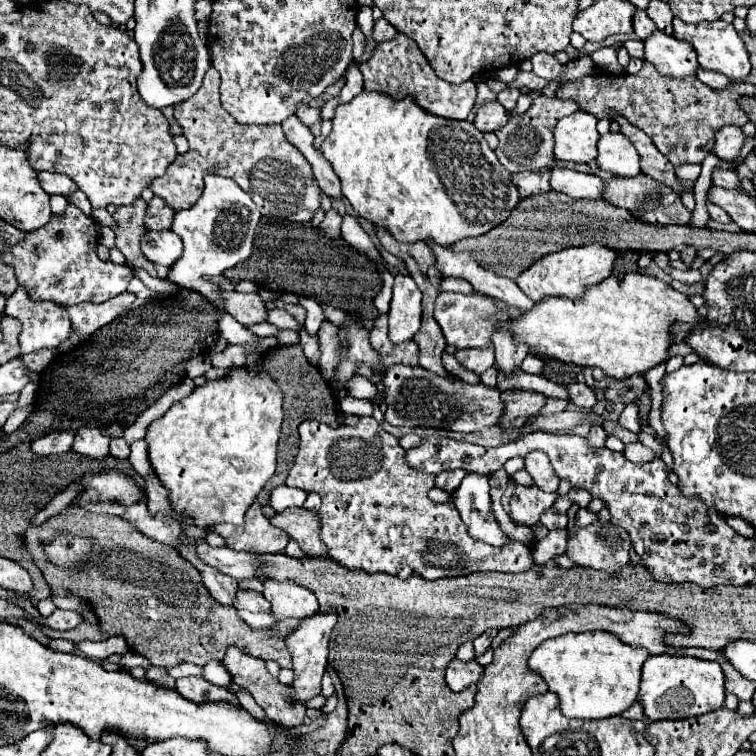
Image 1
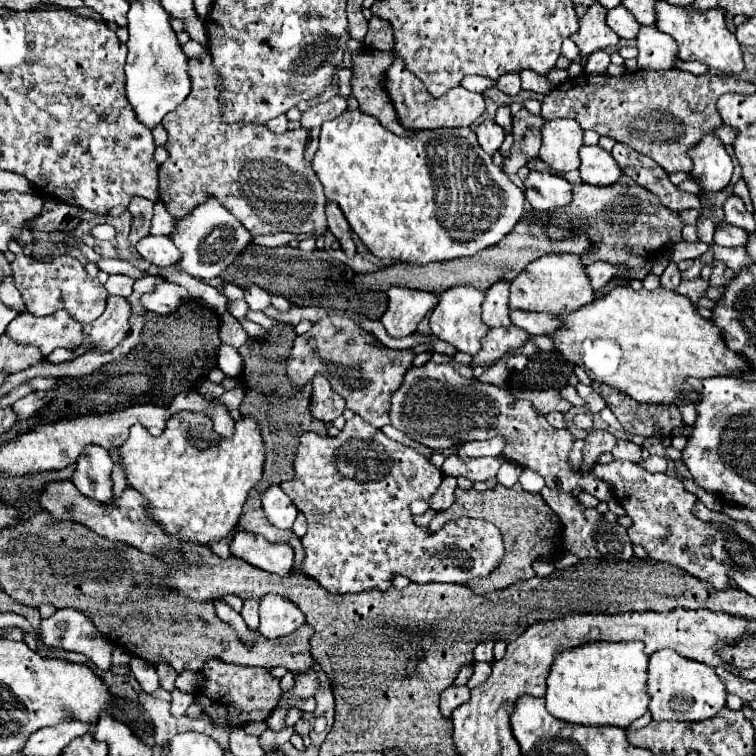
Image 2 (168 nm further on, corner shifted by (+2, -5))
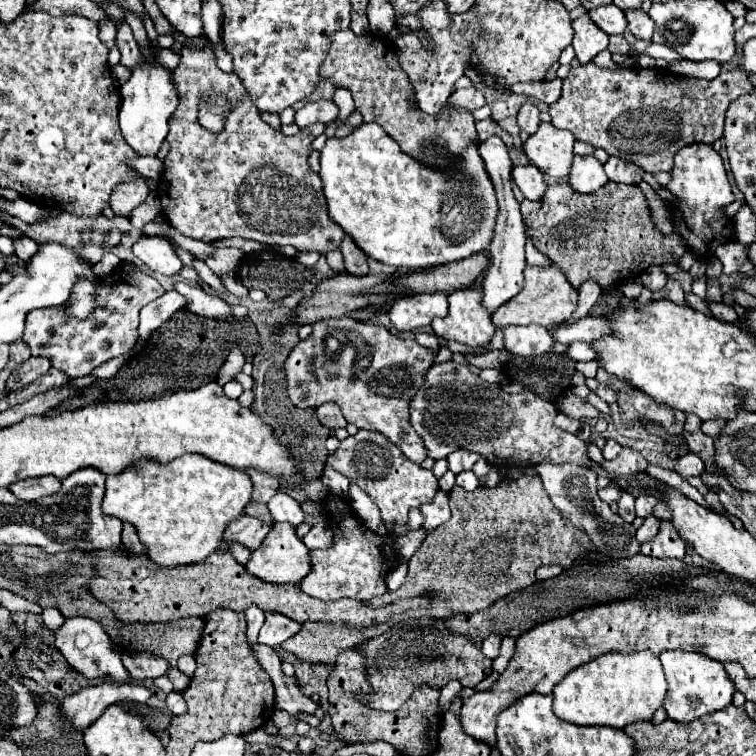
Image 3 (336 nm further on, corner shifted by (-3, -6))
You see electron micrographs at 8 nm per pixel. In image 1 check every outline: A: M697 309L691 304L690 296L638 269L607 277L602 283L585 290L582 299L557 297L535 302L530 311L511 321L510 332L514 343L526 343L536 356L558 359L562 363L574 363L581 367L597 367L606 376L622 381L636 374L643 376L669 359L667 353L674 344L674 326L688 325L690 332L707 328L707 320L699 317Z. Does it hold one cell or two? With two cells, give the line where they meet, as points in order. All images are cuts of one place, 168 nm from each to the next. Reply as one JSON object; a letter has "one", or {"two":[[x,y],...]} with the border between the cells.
{"A":"one"}

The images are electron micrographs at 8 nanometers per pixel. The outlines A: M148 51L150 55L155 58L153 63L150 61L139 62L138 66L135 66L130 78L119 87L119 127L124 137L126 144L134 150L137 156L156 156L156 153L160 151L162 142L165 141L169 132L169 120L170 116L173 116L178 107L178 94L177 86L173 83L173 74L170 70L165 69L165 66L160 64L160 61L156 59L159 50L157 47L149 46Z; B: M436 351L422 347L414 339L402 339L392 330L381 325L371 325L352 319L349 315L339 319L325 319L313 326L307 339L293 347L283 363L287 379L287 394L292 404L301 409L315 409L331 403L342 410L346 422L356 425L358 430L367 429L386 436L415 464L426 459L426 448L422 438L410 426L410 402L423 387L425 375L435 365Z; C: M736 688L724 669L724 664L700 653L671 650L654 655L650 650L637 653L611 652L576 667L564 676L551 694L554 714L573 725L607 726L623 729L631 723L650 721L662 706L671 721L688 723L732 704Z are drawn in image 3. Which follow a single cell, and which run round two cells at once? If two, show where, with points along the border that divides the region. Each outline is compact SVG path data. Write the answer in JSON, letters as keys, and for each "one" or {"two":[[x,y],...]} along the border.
{"A":"one","B":"one","C":{"two":[[659,656],[667,685],[663,705]]}}

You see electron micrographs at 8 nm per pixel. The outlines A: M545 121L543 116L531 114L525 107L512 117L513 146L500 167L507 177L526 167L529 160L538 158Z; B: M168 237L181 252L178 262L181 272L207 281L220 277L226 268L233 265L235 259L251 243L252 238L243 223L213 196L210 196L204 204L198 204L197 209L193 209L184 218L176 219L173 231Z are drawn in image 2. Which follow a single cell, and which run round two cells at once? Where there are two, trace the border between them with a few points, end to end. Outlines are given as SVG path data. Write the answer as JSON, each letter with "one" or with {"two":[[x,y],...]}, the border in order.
{"A":"one","B":"one"}

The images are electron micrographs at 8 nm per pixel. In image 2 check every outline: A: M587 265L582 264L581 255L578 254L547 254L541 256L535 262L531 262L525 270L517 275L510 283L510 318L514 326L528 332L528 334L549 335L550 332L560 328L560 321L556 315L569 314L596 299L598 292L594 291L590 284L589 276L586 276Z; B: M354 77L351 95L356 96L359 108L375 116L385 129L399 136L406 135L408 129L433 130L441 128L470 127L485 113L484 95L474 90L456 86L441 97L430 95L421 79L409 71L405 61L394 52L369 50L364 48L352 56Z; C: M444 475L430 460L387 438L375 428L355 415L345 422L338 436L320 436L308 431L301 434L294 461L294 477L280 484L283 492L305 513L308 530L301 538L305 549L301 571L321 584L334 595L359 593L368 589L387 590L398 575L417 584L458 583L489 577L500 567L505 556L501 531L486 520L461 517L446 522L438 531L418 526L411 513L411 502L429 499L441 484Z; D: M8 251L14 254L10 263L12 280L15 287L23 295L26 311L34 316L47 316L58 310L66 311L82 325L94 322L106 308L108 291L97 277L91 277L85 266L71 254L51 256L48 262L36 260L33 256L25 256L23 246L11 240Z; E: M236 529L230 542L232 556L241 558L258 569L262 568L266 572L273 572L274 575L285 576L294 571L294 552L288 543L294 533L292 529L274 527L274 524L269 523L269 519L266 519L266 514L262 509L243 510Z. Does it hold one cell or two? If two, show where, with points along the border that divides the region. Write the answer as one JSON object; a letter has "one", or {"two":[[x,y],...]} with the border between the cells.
{"A":{"two":[[510,310],[520,308],[522,310],[545,311],[555,315]]},"B":{"two":[[394,53],[391,62],[384,71],[381,85],[397,119],[407,129]]},"C":"one","D":"one","E":{"two":[[237,530],[239,528],[251,531],[255,534],[263,535],[270,541],[287,543]]}}

